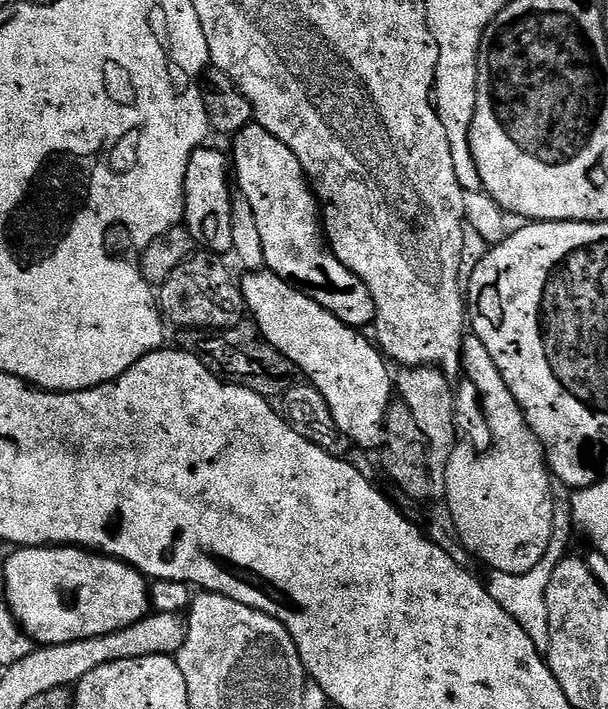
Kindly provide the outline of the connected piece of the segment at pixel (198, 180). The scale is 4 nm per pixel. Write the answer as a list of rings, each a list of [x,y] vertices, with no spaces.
[[[208,147],[194,149],[188,163],[184,179],[184,220],[188,231],[202,241],[203,247],[204,244],[208,247],[205,249],[216,254],[228,254],[232,252],[234,242],[234,188],[230,183],[230,160],[229,157],[227,160],[218,149]]]

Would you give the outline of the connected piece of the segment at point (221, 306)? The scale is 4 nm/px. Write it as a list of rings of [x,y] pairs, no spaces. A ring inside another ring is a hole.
[[[216,254],[189,256],[166,282],[159,285],[158,303],[166,313],[167,319],[172,320],[184,330],[223,330],[246,320],[246,305],[243,287],[232,277],[232,272],[223,264],[221,257]]]

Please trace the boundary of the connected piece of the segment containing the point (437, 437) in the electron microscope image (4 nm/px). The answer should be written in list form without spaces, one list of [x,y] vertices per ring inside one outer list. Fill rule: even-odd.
[[[435,366],[423,368],[408,368],[394,380],[394,388],[399,399],[406,403],[412,412],[427,442],[428,469],[431,472],[431,482],[434,486],[442,486],[445,482],[445,472],[448,469],[450,457],[460,442],[458,430],[454,422],[458,396],[447,375]]]

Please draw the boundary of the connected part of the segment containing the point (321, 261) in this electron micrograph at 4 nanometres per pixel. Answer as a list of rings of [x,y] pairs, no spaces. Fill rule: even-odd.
[[[255,122],[235,133],[234,140],[234,180],[239,195],[245,196],[254,210],[267,267],[282,279],[299,286],[310,299],[334,314],[343,324],[357,330],[364,330],[367,324],[369,327],[376,319],[374,298],[366,282],[355,276],[333,252],[326,250],[322,212],[313,185],[305,176],[304,167],[294,150]]]

